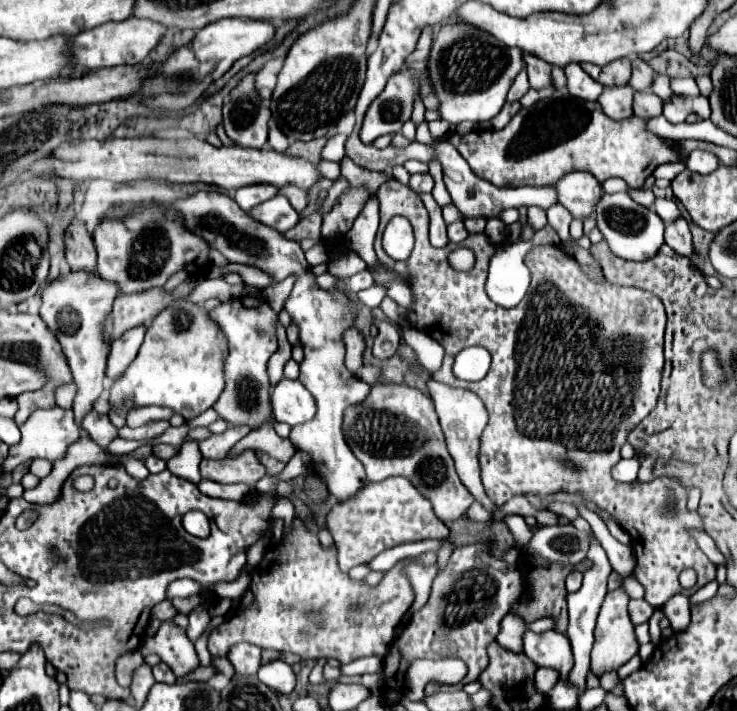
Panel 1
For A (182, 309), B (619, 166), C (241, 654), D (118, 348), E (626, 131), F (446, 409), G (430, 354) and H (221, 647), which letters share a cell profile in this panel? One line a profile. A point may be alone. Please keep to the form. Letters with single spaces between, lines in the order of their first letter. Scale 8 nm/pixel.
A
B E
C
D
F
G
H

